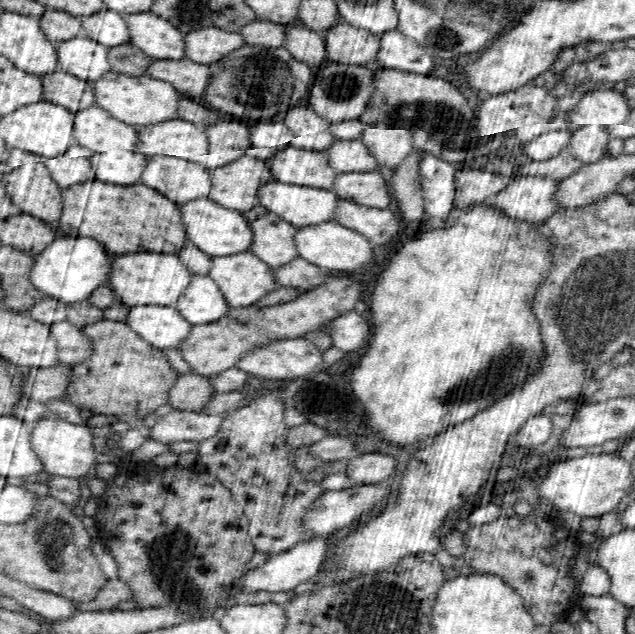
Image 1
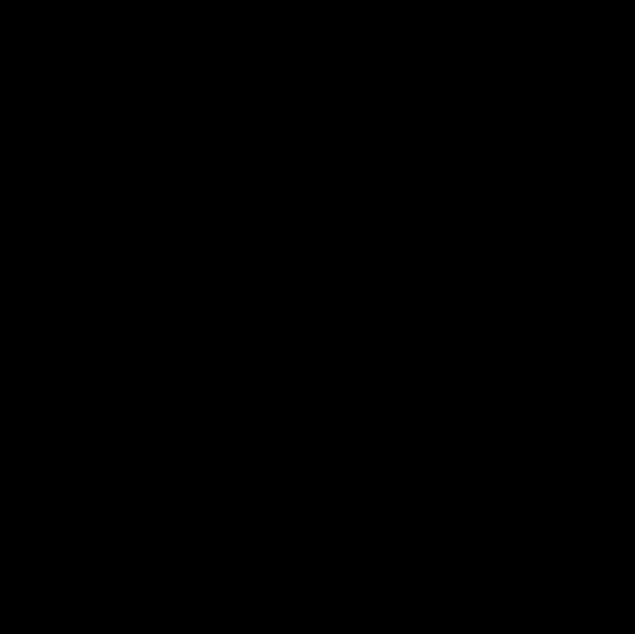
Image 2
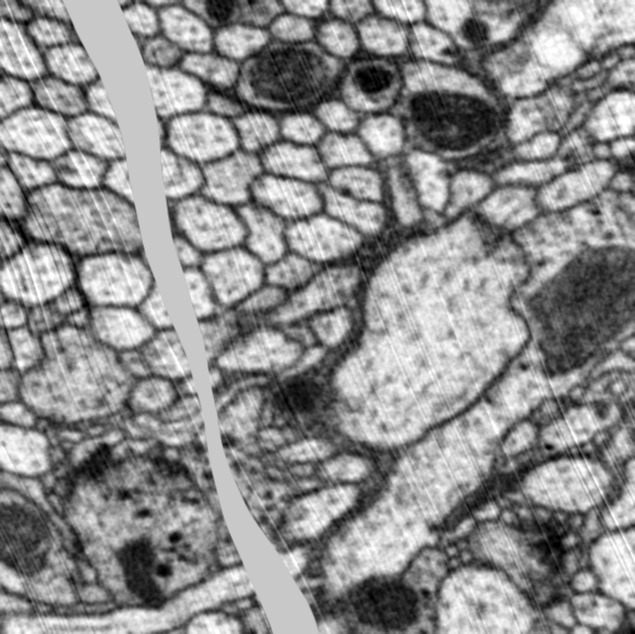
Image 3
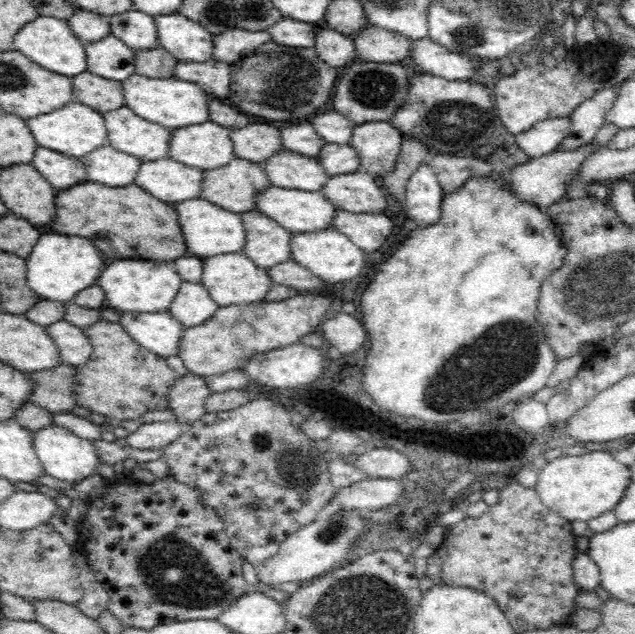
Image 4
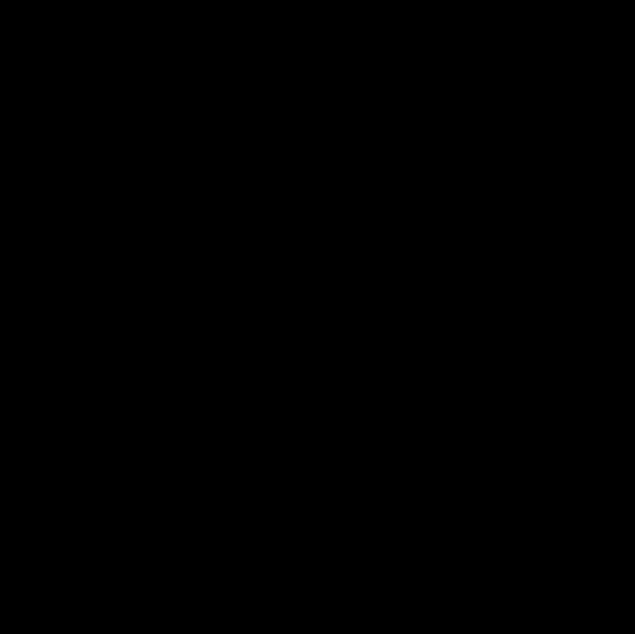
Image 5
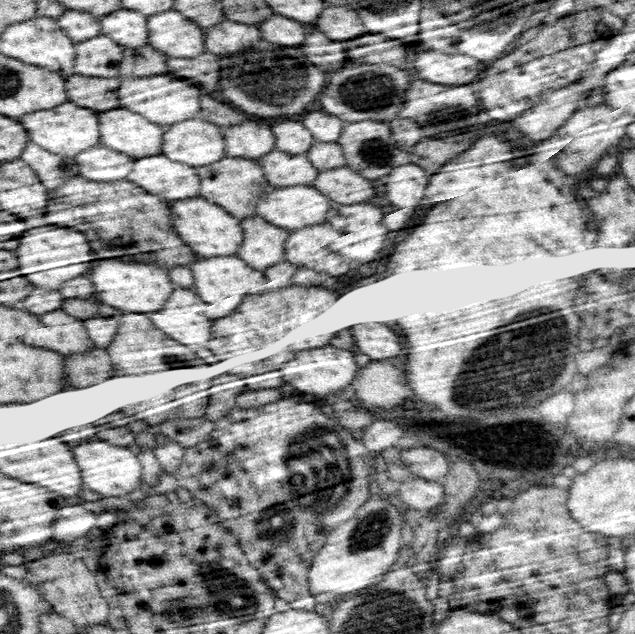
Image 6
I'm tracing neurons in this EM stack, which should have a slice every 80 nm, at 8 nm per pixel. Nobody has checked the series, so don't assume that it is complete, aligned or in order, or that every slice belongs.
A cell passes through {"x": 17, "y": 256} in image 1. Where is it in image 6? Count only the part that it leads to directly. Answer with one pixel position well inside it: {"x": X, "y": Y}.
{"x": 12, "y": 291}

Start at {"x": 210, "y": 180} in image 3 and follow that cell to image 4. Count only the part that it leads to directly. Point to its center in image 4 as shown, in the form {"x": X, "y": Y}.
{"x": 235, "y": 187}

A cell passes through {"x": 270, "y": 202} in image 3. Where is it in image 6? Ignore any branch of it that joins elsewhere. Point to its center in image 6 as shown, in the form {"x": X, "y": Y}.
{"x": 297, "y": 207}

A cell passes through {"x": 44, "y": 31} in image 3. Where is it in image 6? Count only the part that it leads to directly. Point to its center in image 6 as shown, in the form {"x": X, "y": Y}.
{"x": 81, "y": 26}

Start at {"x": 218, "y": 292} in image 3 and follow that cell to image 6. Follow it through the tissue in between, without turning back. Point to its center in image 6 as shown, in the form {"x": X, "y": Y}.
{"x": 222, "y": 283}

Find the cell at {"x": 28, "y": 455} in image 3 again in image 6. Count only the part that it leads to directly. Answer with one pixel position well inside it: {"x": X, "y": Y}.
{"x": 113, "y": 471}

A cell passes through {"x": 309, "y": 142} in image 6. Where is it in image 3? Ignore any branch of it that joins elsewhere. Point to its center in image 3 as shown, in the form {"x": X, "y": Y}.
{"x": 301, "y": 129}

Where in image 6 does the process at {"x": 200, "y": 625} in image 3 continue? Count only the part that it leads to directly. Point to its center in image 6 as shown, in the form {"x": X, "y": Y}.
{"x": 303, "y": 630}

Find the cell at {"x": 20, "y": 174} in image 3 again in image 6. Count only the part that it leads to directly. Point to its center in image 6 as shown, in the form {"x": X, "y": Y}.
{"x": 52, "y": 169}

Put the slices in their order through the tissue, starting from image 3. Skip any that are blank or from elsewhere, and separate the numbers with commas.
3, 1, 4, 6

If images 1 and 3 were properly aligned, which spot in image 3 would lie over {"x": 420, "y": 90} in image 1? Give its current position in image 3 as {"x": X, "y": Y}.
{"x": 455, "y": 84}

